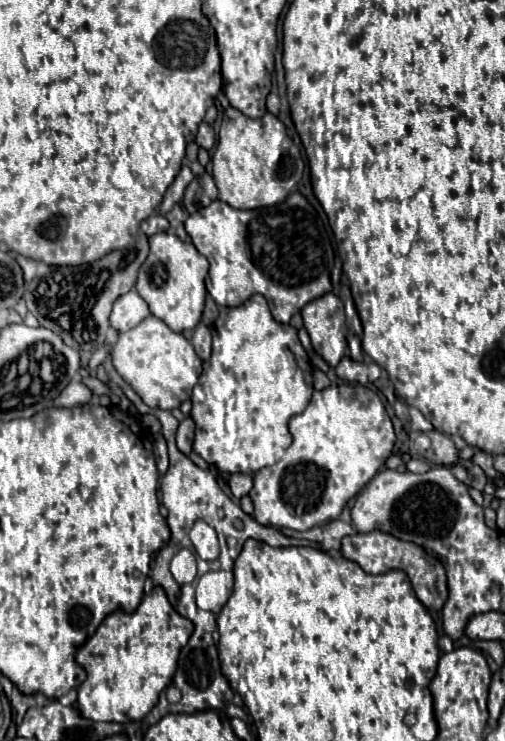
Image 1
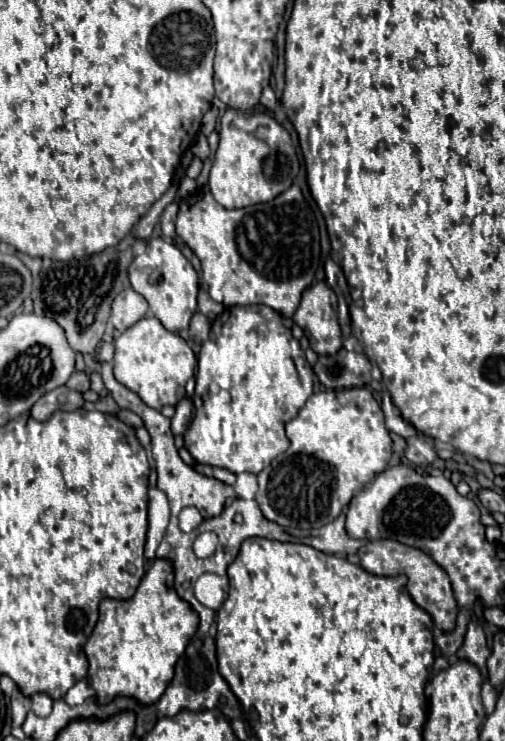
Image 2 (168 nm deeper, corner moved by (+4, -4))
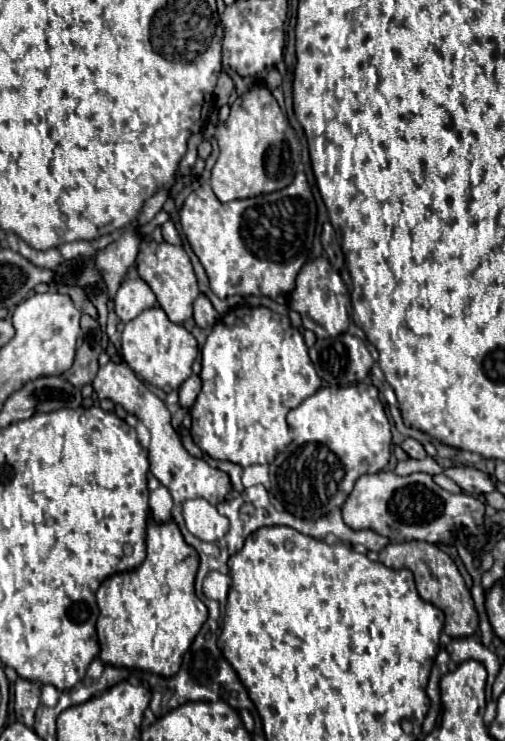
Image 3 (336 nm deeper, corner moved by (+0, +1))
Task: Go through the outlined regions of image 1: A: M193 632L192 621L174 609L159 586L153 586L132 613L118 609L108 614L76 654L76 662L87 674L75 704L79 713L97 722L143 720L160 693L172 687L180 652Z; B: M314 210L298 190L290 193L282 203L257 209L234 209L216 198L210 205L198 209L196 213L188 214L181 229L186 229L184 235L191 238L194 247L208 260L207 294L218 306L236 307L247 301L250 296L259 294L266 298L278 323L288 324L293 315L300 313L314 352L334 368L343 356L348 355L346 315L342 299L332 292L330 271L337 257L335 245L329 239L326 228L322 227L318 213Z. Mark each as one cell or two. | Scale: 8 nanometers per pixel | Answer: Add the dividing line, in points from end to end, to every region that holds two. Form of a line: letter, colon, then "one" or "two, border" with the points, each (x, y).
A: one
B: two, border (331, 292), (324, 292), (310, 300), (299, 312)

